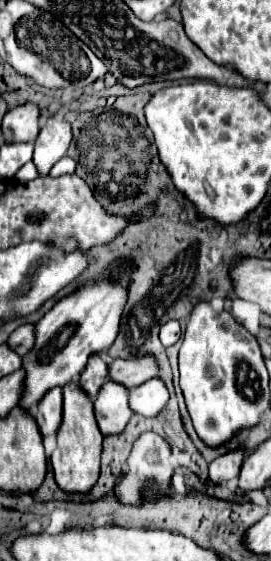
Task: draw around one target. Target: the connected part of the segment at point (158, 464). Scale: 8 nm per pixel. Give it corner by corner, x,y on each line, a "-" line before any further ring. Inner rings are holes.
145,432
141,434
131,450
131,456
127,458
127,464
121,472
121,482
115,484
113,492
121,504
131,504
131,506
141,506
145,498
145,488
149,482
157,486
159,496
171,496
169,486
171,486
171,476
173,476
173,466
171,466
171,448
169,444
155,432

